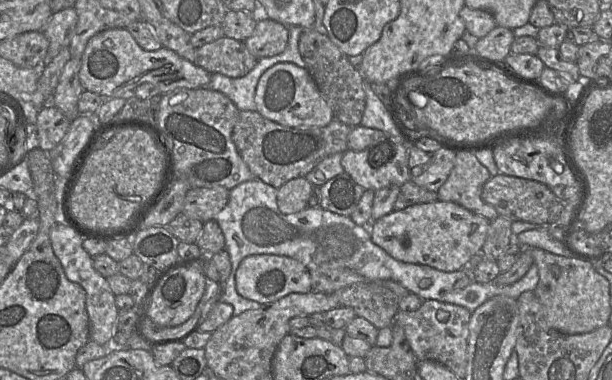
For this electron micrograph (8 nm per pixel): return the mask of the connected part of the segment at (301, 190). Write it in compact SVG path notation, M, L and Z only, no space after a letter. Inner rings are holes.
M305 177L292 179L277 189L277 205L284 214L297 213L308 207L313 184Z

